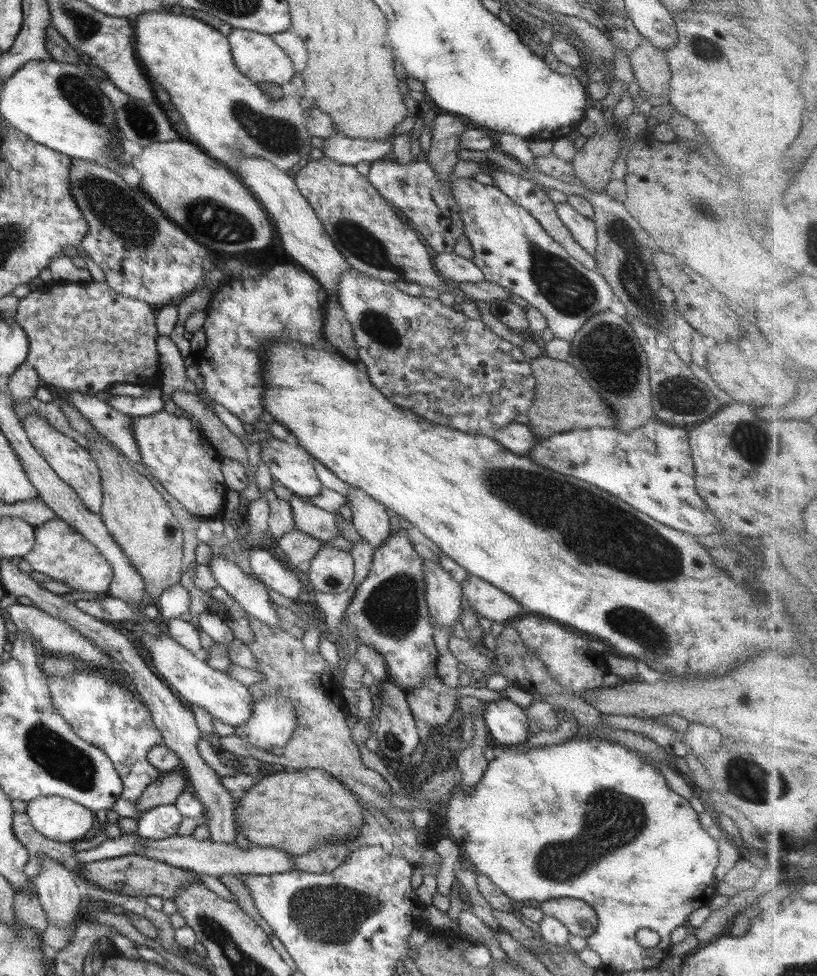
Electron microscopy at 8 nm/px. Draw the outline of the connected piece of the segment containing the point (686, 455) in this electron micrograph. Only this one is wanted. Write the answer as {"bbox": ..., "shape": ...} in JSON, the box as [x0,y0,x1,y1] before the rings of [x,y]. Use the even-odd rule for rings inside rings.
{"bbox":[527,419,723,537],"shape":[[[657,419],[627,433],[615,427],[574,429],[546,437],[529,450],[527,457],[544,468],[594,484],[610,492],[612,496],[618,496],[620,500],[634,506],[636,510],[648,514],[656,522],[665,524],[678,532],[696,537],[712,533],[720,534],[723,532],[721,522],[710,508],[706,507],[695,487],[695,468],[688,437],[688,428],[668,425]]]}

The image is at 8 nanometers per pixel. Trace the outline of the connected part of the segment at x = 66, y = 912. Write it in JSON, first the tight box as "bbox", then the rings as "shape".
{"bbox":[32,854,82,927],"shape":[[[47,854],[36,856],[41,858],[41,871],[32,880],[36,887],[35,894],[48,918],[48,925],[68,927],[80,917],[78,911],[82,890],[78,886],[77,877]]]}

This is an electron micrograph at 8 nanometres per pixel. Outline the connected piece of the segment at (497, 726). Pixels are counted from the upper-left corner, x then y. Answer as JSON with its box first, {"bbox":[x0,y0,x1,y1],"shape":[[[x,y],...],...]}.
{"bbox":[482,699,532,747],"shape":[[[509,699],[488,702],[482,711],[482,717],[492,738],[500,744],[512,744],[516,747],[532,735],[525,710]]]}

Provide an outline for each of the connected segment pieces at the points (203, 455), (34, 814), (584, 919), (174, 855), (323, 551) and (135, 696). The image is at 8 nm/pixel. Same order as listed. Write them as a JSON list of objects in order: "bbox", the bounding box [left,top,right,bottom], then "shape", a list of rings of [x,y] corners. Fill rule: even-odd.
[{"bbox":[131,411,228,517],"shape":[[[160,411],[131,420],[143,466],[190,513],[197,517],[219,517],[228,491],[221,471],[222,457],[195,426],[192,419]]]},{"bbox":[25,796,94,842],"shape":[[[39,796],[29,800],[25,812],[45,840],[54,842],[84,840],[84,835],[92,828],[94,820],[90,809],[61,796]]]},{"bbox":[540,898,596,937],"shape":[[[571,898],[550,899],[540,902],[546,916],[559,920],[574,936],[588,937],[596,932],[595,910],[583,900]]]},{"bbox":[139,834,294,877],"shape":[[[178,834],[160,840],[145,839],[140,837],[139,844],[143,846],[143,851],[139,854],[170,866],[177,866],[191,870],[195,874],[209,874],[220,877],[222,874],[234,875],[273,875],[293,871],[294,854],[288,854],[277,848],[262,848],[258,845],[251,845],[248,851],[240,849],[234,842],[214,842],[208,840],[197,840],[193,836],[185,837]]]},{"bbox":[306,543,355,592],"shape":[[[329,543],[322,546],[311,560],[306,576],[318,592],[344,592],[355,582],[355,562],[349,552]]]},{"bbox":[50,666,163,820],"shape":[[[78,666],[68,676],[52,676],[50,694],[58,715],[74,729],[82,740],[99,748],[116,767],[124,786],[122,796],[114,801],[112,810],[126,818],[138,820],[142,812],[135,807],[138,797],[155,782],[163,772],[148,758],[149,750],[163,741],[156,729],[148,708],[138,693],[130,692],[122,680],[111,680],[107,672]]]}]

